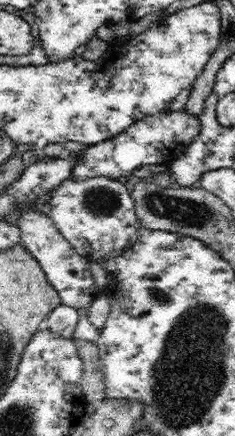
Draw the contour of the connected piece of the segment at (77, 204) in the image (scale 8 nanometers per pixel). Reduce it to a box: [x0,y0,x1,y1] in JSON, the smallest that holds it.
[47,175,140,260]

